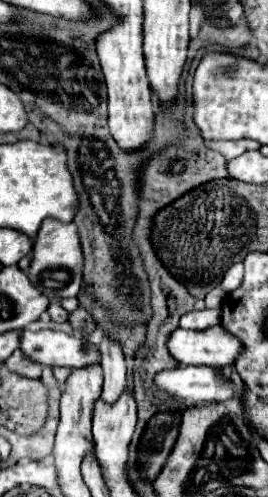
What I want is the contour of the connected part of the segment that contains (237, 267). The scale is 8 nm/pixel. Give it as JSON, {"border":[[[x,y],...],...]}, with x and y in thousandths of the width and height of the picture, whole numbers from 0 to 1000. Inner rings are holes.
{"border":[[[877,529],[877,533],[840,549],[825,577],[832,577],[847,590],[862,590],[877,577],[899,573],[899,565],[907,565],[907,529]]]}

